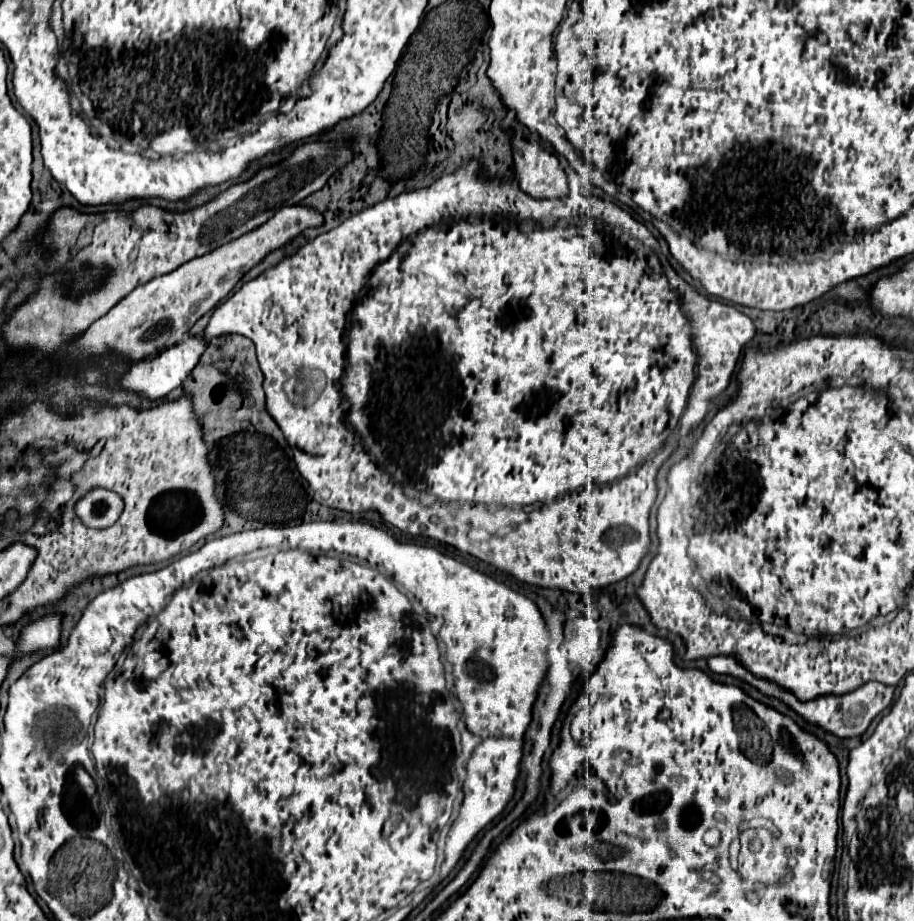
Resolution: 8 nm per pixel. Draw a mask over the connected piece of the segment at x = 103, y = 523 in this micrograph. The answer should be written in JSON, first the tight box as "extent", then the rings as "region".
{"extent":[74,487,124,529],"region":[[[94,487],[84,497],[80,497],[74,505],[76,517],[86,525],[94,529],[106,529],[114,525],[114,521],[122,515],[124,509],[122,497],[110,489]]]}

